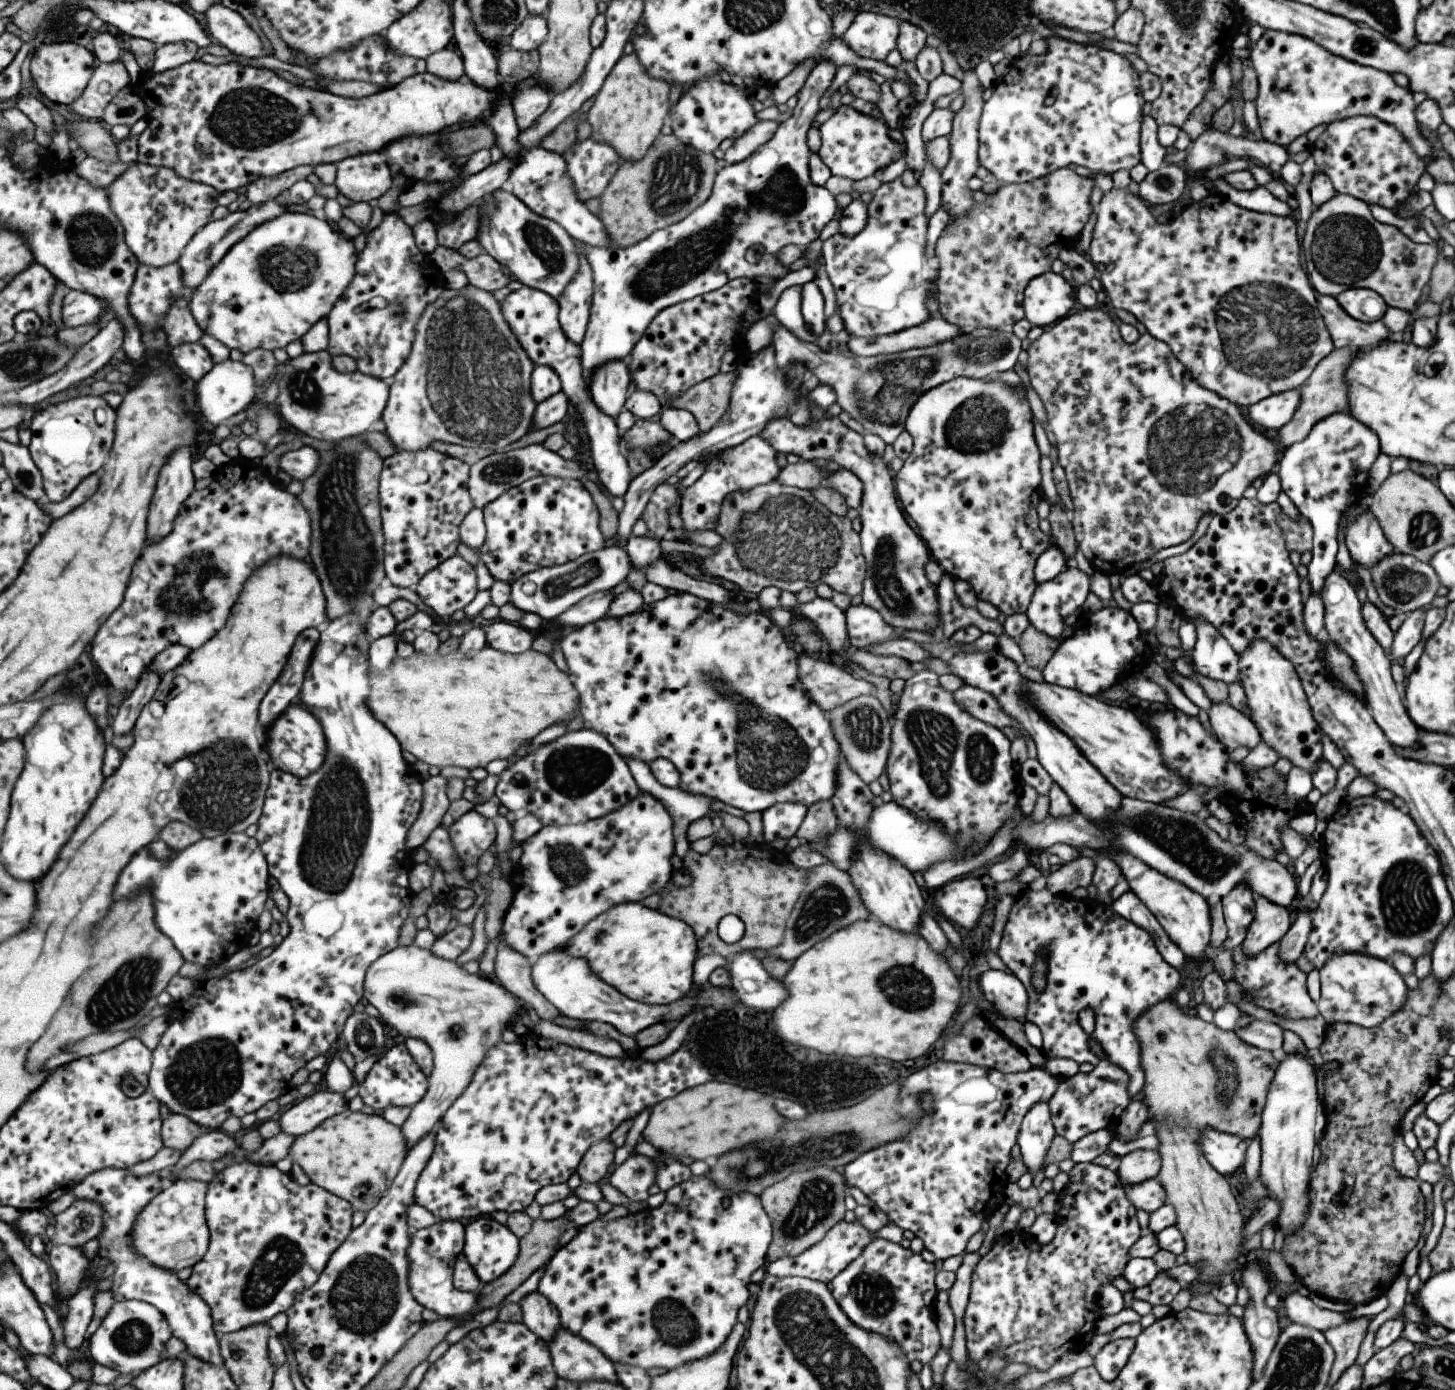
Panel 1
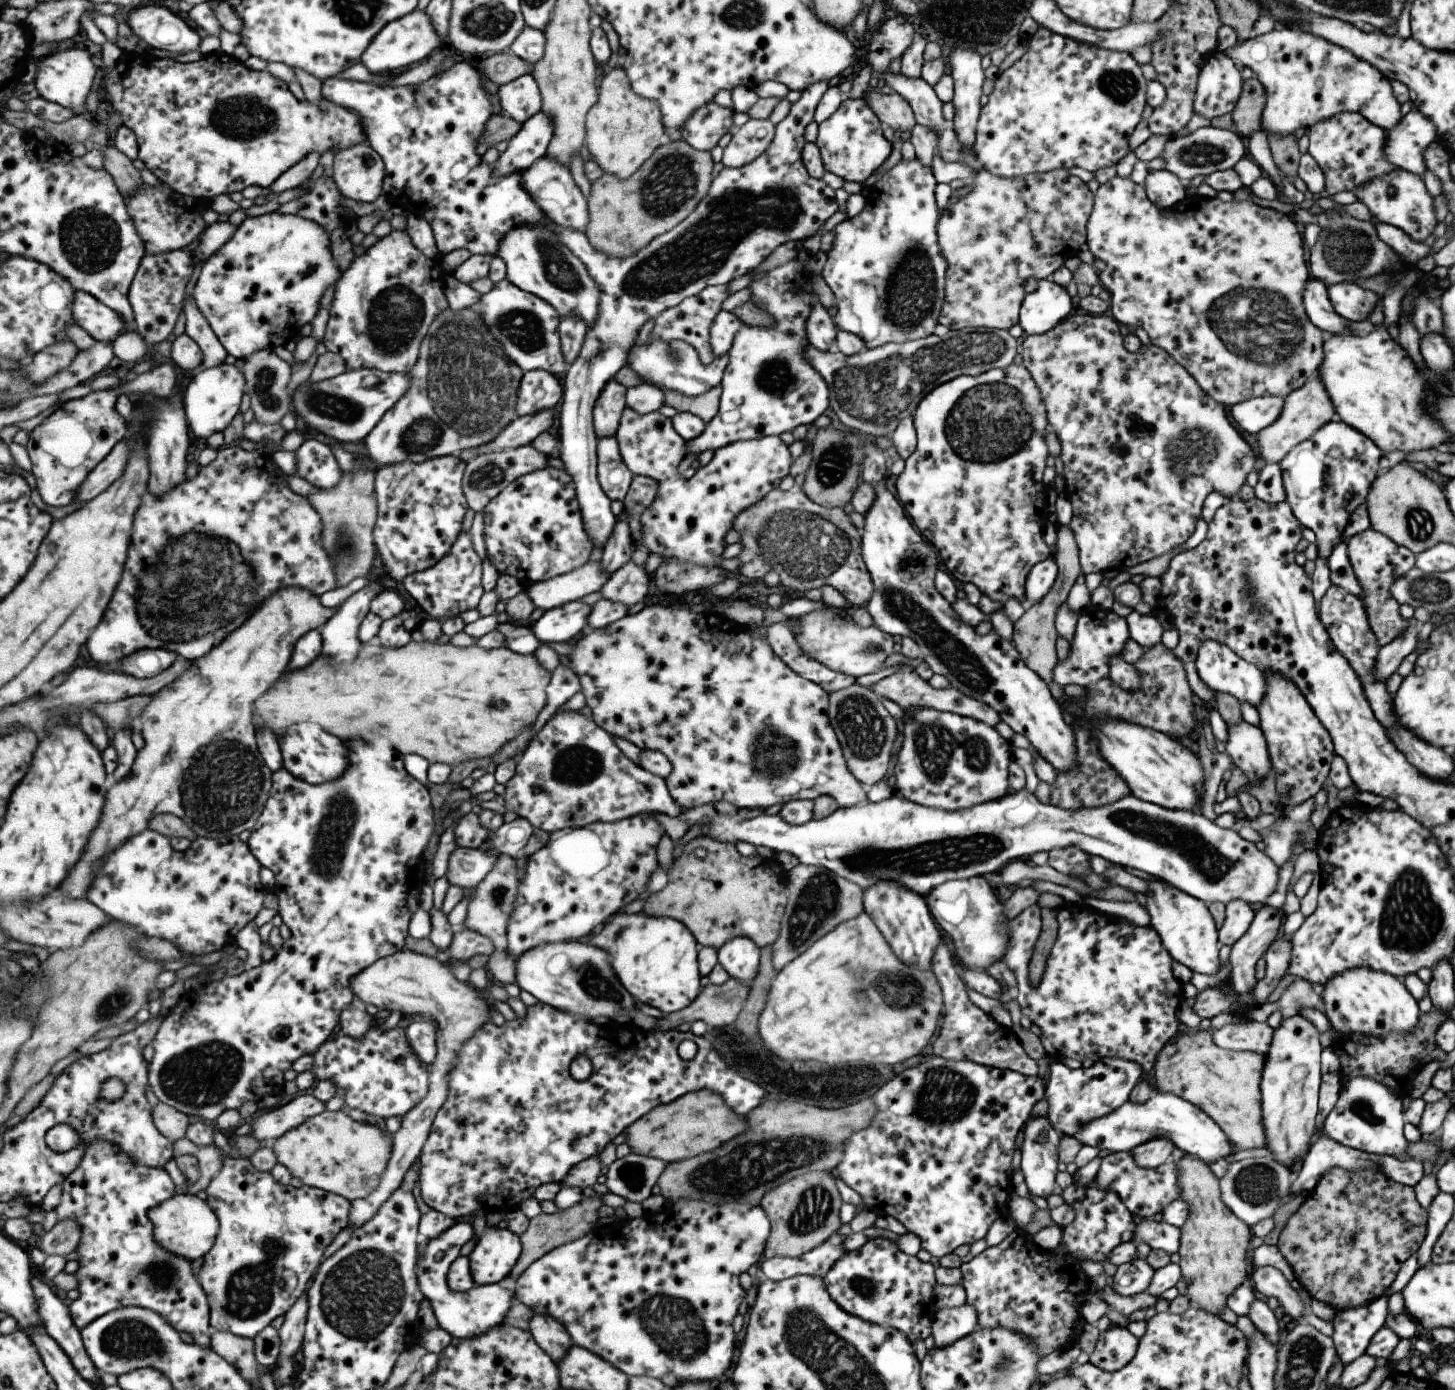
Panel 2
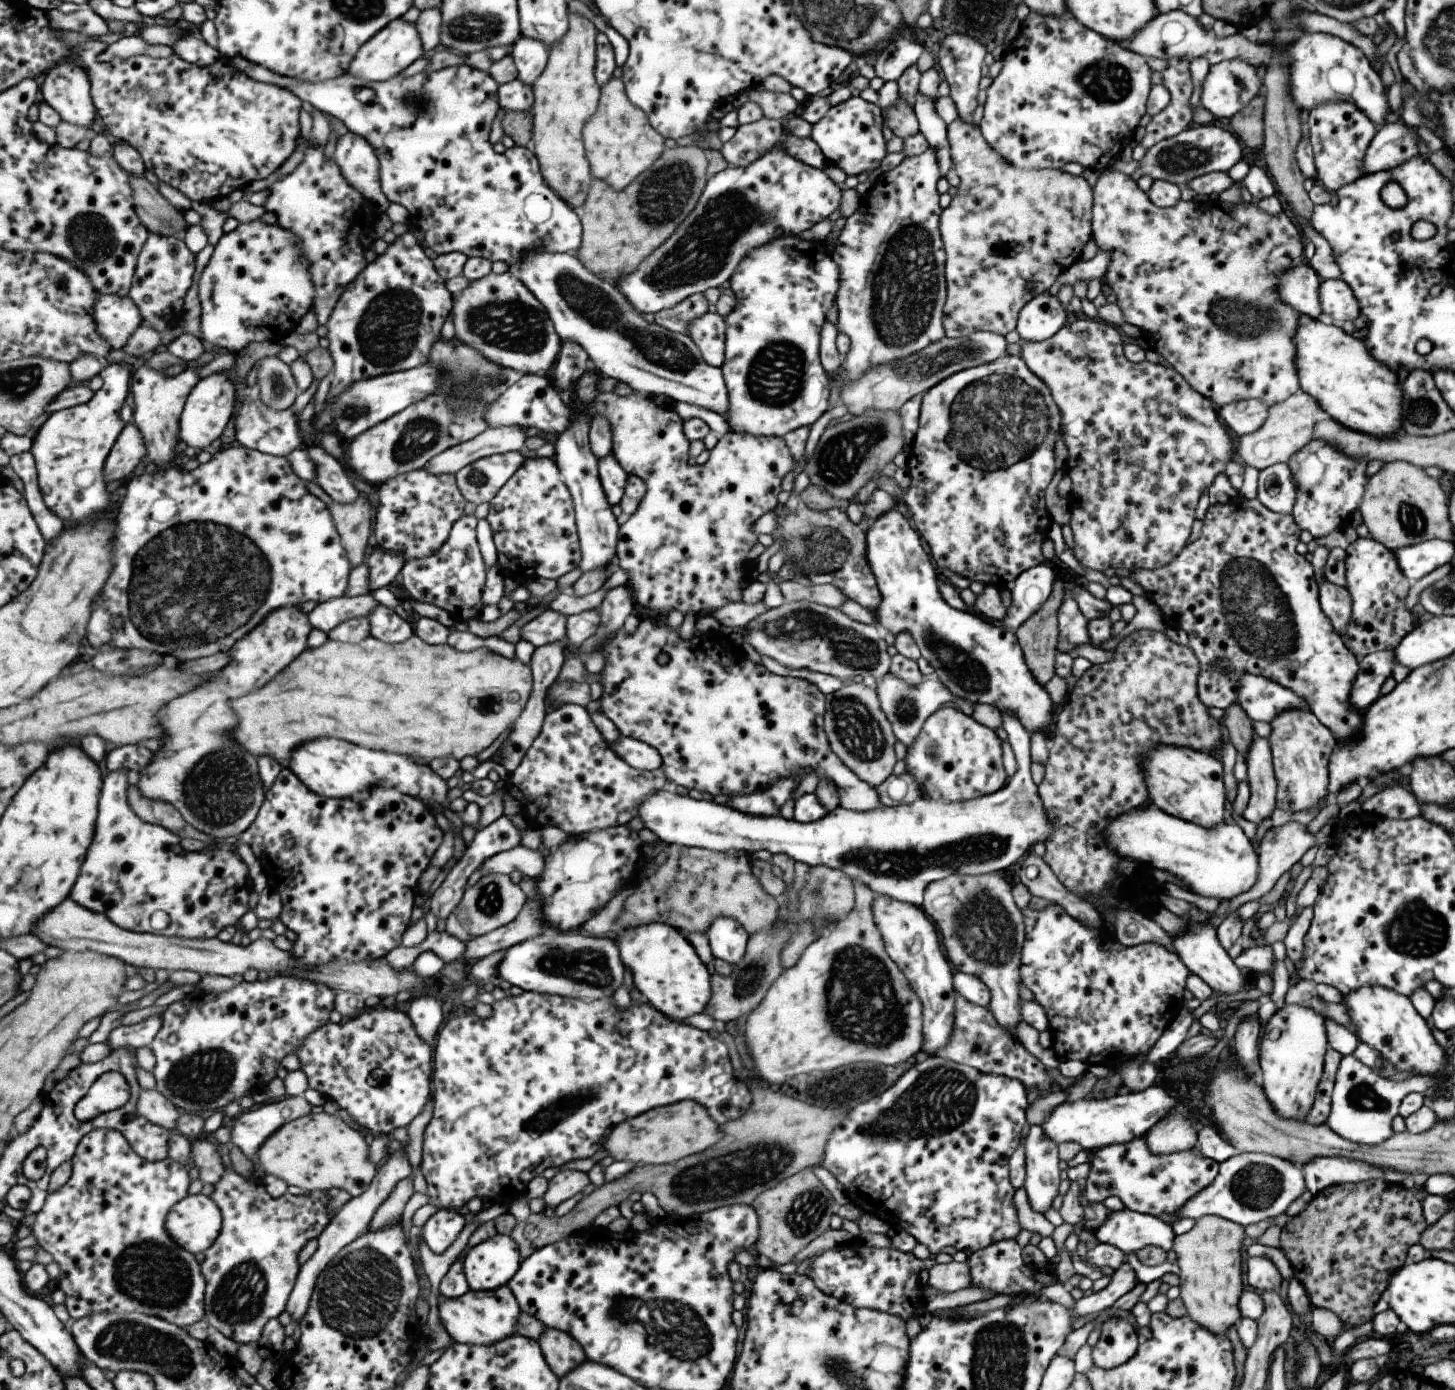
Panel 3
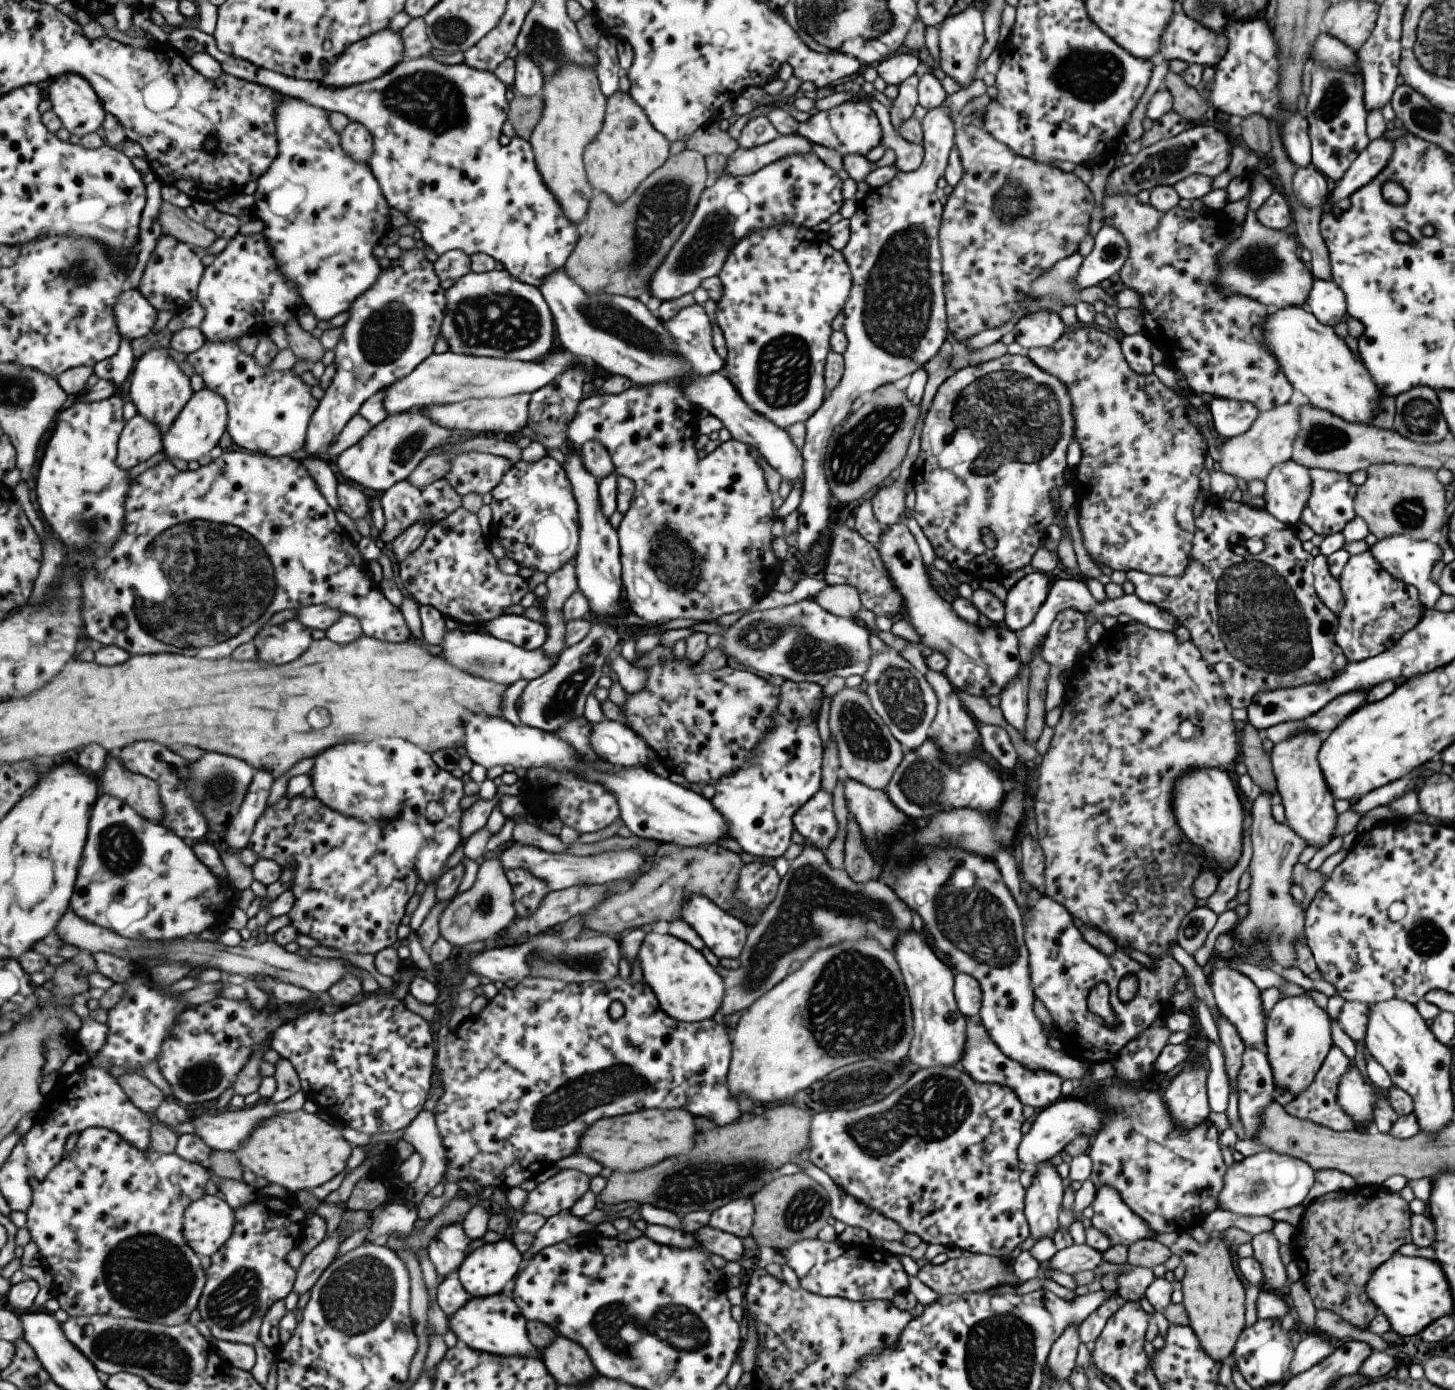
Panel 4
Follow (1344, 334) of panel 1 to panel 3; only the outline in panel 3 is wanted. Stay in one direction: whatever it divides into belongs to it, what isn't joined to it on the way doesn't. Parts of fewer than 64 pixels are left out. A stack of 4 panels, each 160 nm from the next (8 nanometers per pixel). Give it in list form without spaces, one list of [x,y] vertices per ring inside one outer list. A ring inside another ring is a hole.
[[[1306,262],[1281,273],[1276,286],[1280,304],[1292,306],[1299,316],[1316,319],[1322,312],[1317,275]]]

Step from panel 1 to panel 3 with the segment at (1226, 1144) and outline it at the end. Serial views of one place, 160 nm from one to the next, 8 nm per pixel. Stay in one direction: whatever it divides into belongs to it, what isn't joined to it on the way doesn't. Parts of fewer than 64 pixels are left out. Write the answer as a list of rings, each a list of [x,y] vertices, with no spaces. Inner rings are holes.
[[[1158,1084],[1141,1092],[1113,1095],[1106,1099],[1081,1099],[1072,1103],[1063,1102],[1041,1123],[1042,1133],[1056,1145],[1076,1142],[1088,1153],[1116,1144],[1125,1144],[1143,1138],[1146,1132],[1161,1118],[1168,1115],[1177,1104],[1176,1098]]]

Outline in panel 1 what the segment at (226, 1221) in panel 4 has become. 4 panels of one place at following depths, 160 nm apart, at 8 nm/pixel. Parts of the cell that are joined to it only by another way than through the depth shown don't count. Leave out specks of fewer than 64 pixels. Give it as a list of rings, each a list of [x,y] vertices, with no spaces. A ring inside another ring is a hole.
[[[177,1179],[173,1184],[159,1193],[142,1213],[132,1234],[132,1247],[151,1264],[159,1268],[179,1272],[183,1268],[193,1268],[206,1256],[210,1248],[212,1232],[206,1215],[206,1196],[209,1185],[195,1179]]]

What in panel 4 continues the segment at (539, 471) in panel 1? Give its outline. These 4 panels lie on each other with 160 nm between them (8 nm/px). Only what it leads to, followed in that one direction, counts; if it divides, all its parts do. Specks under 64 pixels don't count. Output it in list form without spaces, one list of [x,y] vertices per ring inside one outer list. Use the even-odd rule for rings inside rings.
[[[471,451],[453,459],[452,469],[445,478],[463,496],[471,492],[482,495],[495,490],[513,465],[507,457]]]

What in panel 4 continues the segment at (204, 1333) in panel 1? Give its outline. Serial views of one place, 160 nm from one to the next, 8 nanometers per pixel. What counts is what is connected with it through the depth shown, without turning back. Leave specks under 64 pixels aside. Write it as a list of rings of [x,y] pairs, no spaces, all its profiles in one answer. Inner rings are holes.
[[[91,1127],[79,1134],[75,1149],[45,1177],[43,1182],[35,1180],[35,1203],[28,1210],[28,1226],[32,1240],[38,1247],[43,1264],[53,1275],[49,1288],[51,1296],[59,1302],[60,1308],[71,1317],[93,1316],[96,1314],[115,1315],[119,1318],[134,1318],[169,1326],[182,1325],[189,1322],[191,1314],[198,1310],[202,1294],[207,1282],[206,1270],[201,1266],[201,1256],[189,1246],[183,1227],[184,1214],[188,1206],[205,1196],[205,1184],[209,1180],[209,1172],[205,1165],[189,1162],[175,1153],[162,1153],[147,1149],[135,1148],[123,1135],[105,1127]]]

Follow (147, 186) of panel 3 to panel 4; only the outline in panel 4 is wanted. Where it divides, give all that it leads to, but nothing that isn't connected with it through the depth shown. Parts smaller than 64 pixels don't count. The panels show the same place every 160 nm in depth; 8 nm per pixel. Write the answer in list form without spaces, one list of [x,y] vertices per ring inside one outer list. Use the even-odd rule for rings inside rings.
[[[163,201],[158,214],[162,232],[168,239],[185,243],[194,247],[206,249],[219,237],[203,222],[198,223],[186,214],[184,208],[179,208],[171,202]]]

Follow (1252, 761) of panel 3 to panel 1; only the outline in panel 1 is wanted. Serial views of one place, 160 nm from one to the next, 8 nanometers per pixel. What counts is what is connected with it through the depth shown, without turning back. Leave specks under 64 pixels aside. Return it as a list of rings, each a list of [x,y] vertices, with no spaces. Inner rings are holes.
[[[1227,700],[1210,703],[1206,712],[1212,733],[1226,746],[1230,753],[1237,745],[1246,745],[1250,750],[1261,740],[1259,731],[1248,716],[1234,709]]]

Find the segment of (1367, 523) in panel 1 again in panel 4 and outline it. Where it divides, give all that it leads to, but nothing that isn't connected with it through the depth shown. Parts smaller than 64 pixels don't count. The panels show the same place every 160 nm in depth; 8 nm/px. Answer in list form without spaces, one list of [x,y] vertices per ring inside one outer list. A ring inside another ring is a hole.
[[[1369,548],[1347,559],[1337,582],[1340,584],[1343,606],[1337,614],[1334,641],[1348,662],[1356,663],[1387,650],[1417,624],[1424,610],[1417,589],[1383,570]]]

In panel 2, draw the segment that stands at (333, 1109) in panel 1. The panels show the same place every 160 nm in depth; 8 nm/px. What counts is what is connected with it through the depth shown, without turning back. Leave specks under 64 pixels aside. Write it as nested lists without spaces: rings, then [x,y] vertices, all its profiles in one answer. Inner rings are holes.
[[[298,1094],[295,1098],[285,1100],[279,1107],[267,1111],[256,1118],[251,1125],[254,1137],[259,1141],[272,1143],[298,1126],[318,1117],[325,1112],[325,1102],[312,1094]]]

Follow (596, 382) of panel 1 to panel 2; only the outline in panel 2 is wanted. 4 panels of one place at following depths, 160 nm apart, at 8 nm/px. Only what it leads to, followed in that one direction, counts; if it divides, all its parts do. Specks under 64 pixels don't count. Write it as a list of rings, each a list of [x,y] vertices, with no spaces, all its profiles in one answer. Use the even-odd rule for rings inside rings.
[[[615,379],[607,383],[602,396],[598,398],[594,408],[594,425],[598,438],[610,437],[615,434],[624,403],[625,387],[622,387]]]

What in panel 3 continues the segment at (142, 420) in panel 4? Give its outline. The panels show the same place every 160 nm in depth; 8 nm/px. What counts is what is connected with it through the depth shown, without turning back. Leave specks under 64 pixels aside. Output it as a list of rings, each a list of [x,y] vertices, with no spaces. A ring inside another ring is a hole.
[[[134,422],[129,423],[105,462],[106,482],[125,481],[141,464],[145,454],[148,454],[148,450],[141,429]]]

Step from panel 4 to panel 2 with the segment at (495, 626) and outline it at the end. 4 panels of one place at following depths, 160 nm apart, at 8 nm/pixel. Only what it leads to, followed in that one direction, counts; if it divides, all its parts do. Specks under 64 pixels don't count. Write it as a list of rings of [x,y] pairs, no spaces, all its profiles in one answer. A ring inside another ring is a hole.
[[[583,600],[544,611],[536,622],[530,623],[533,632],[543,643],[573,643],[588,628],[593,606]]]

